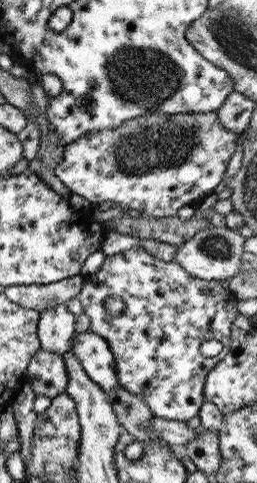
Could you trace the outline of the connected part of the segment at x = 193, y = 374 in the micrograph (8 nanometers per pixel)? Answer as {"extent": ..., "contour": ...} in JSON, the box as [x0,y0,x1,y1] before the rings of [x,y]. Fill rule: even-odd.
{"extent":[76,246,238,422],"contour":[[[139,246],[105,256],[91,281],[90,284],[85,280],[76,297],[82,306],[82,313],[89,319],[88,331],[103,338],[112,354],[117,385],[139,396],[153,417],[187,422],[189,418],[197,416],[203,404],[205,375],[217,362],[223,360],[230,349],[230,327],[238,315],[235,309],[236,297],[227,292],[219,281],[203,281],[190,276],[172,261],[162,262]],[[109,297],[121,298],[123,301],[124,308],[120,314],[111,316],[105,311],[104,300]],[[209,339],[219,341],[223,348],[215,357],[205,358],[199,352],[199,346]]]}

